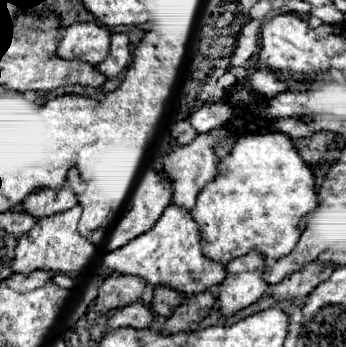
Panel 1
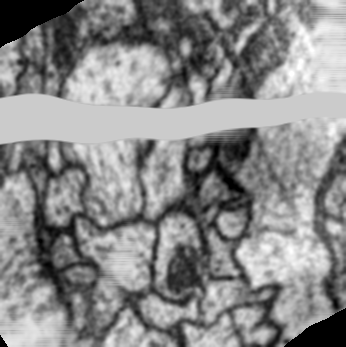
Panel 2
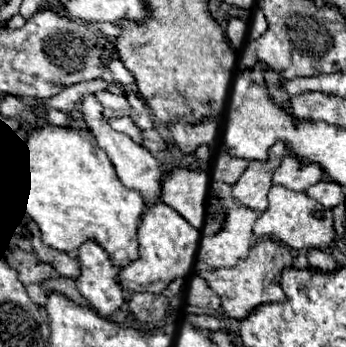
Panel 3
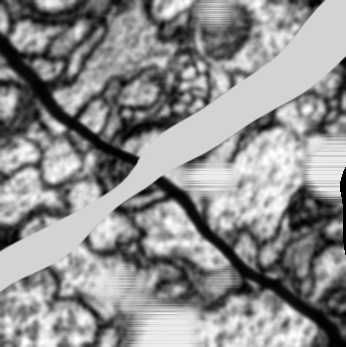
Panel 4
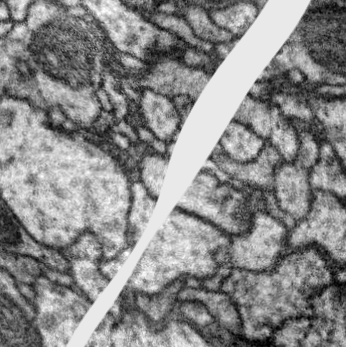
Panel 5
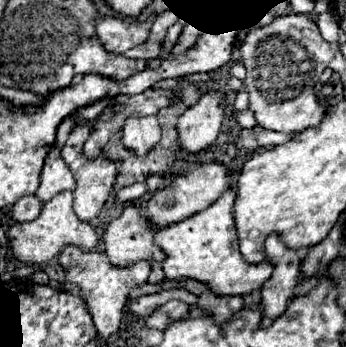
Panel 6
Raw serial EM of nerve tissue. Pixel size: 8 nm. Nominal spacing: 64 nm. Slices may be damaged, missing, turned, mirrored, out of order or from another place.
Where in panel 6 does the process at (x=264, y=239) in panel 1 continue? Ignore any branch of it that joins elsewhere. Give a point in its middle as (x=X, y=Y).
(x=300, y=186)

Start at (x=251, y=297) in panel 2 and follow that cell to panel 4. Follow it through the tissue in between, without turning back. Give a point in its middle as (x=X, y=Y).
(x=59, y=163)

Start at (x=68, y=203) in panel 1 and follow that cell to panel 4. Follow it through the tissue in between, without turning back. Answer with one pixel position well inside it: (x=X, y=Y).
(x=15, y=155)

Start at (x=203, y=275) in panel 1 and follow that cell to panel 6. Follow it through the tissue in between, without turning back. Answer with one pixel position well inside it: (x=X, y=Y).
(x=201, y=251)

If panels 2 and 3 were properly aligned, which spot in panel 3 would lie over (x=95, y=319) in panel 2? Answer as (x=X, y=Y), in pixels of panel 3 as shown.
(x=207, y=309)

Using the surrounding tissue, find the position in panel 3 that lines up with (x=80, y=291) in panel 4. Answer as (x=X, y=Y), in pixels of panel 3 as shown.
(x=257, y=290)

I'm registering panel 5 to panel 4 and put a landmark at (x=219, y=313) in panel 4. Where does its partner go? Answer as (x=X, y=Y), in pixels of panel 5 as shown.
(x=153, y=340)

